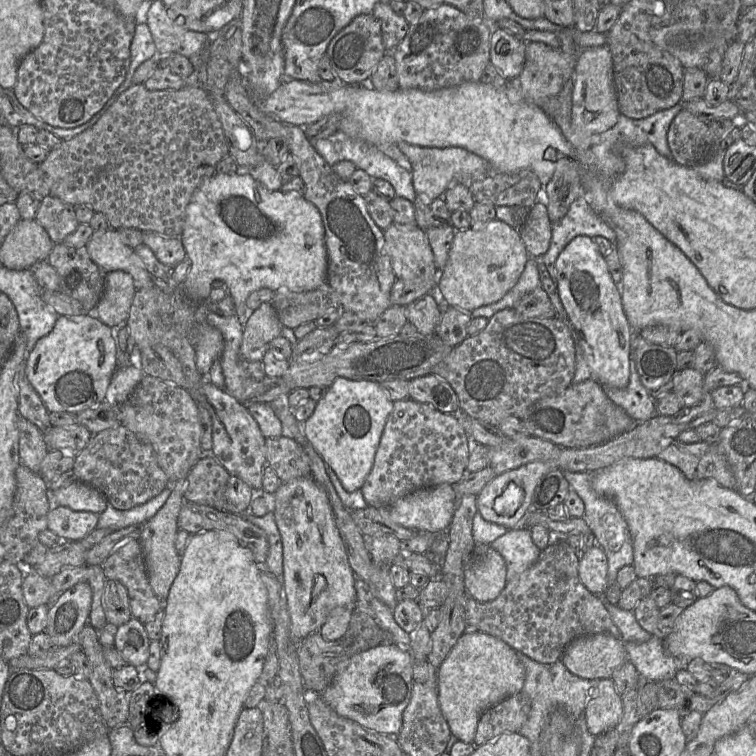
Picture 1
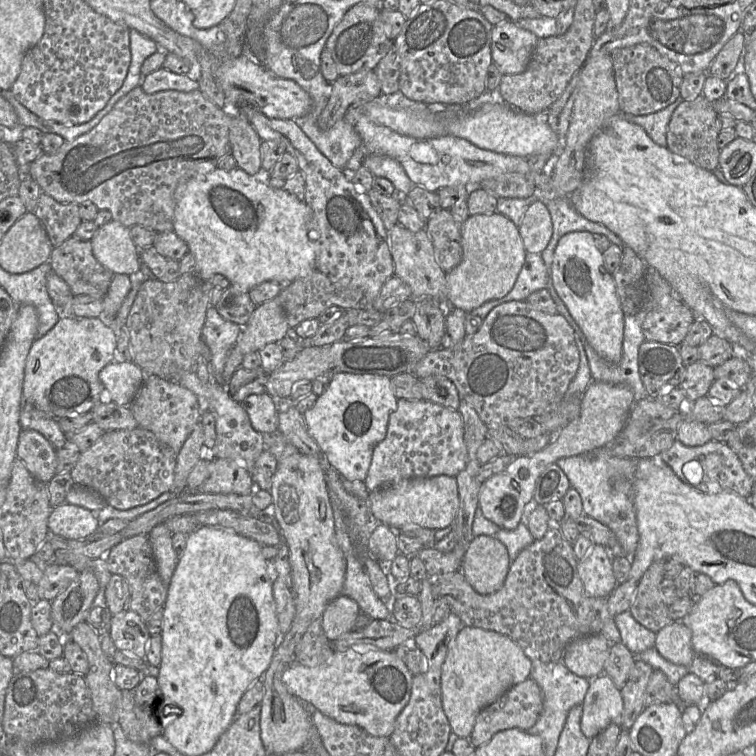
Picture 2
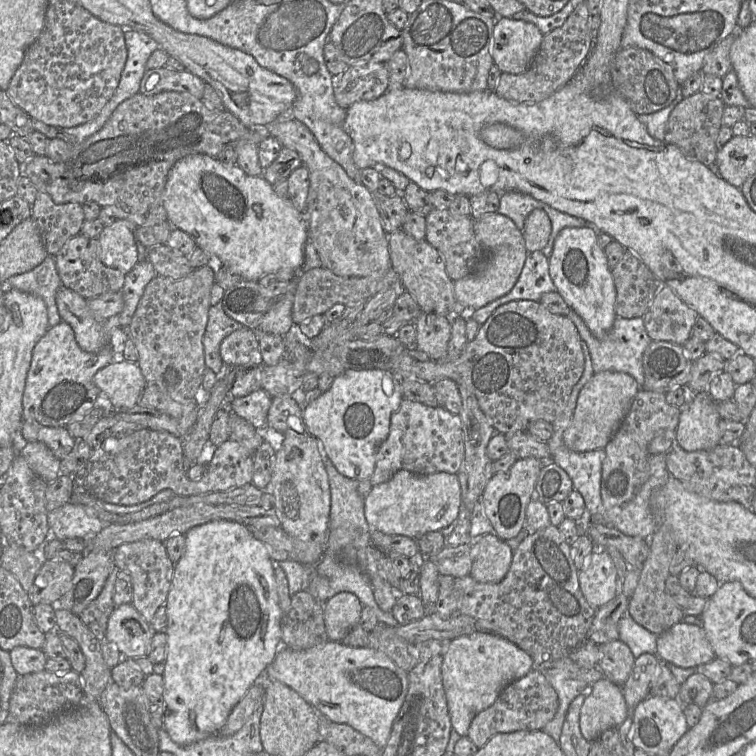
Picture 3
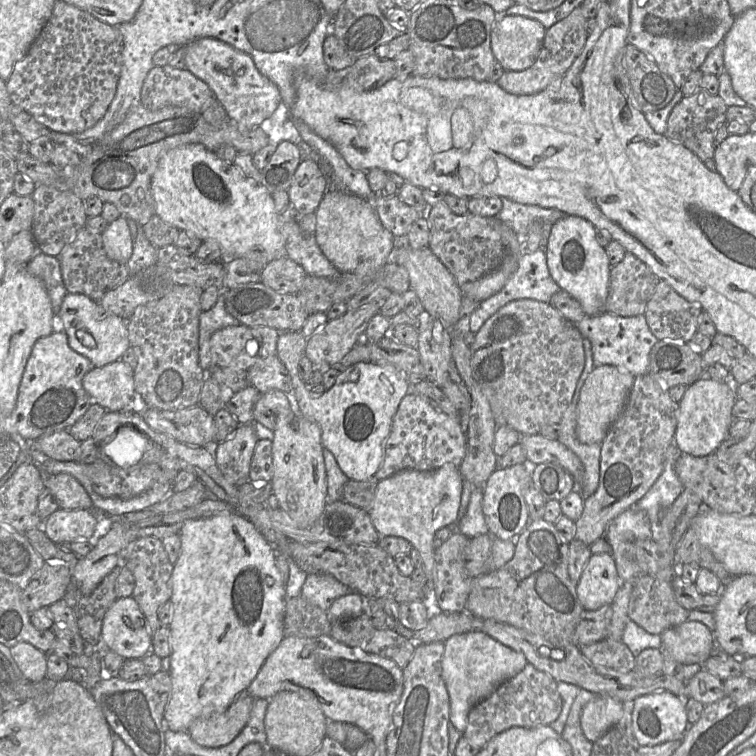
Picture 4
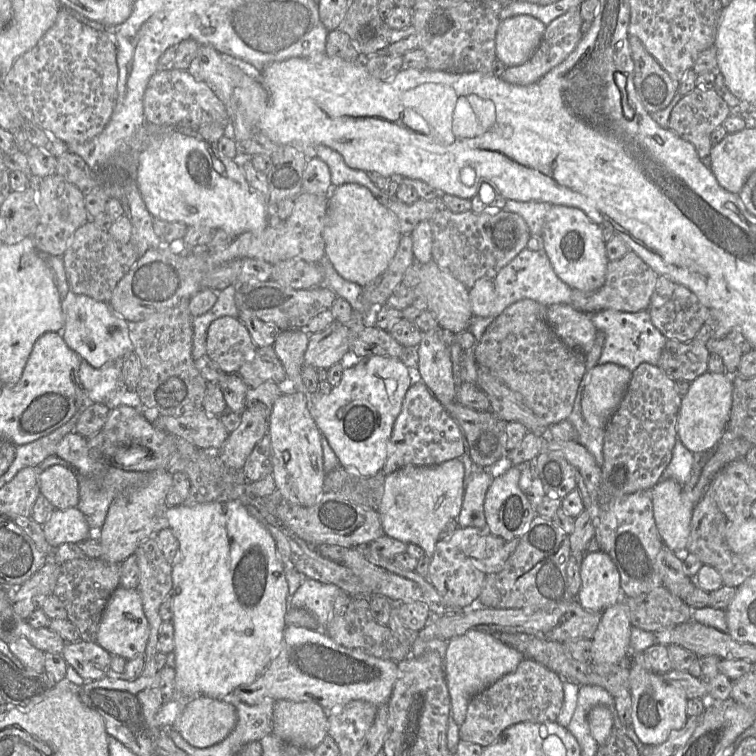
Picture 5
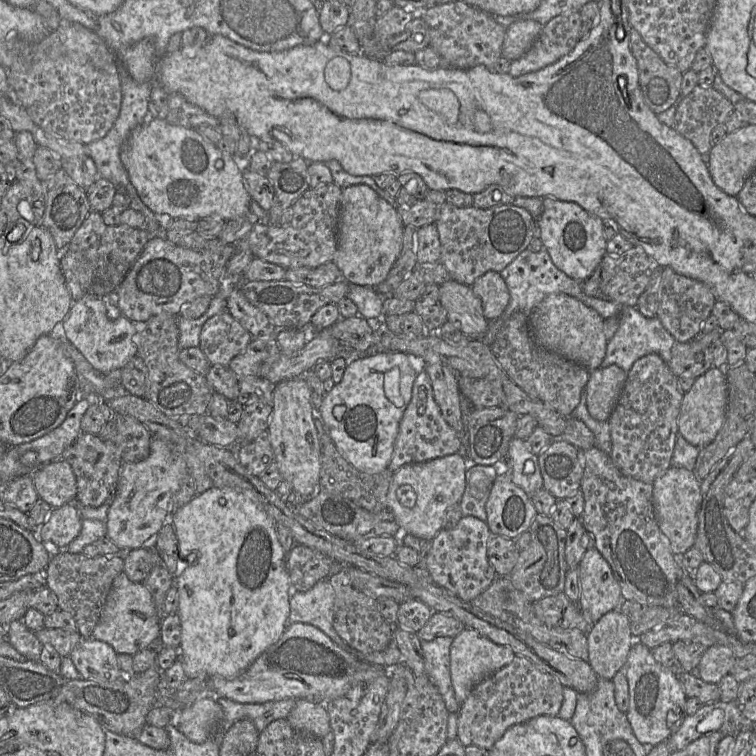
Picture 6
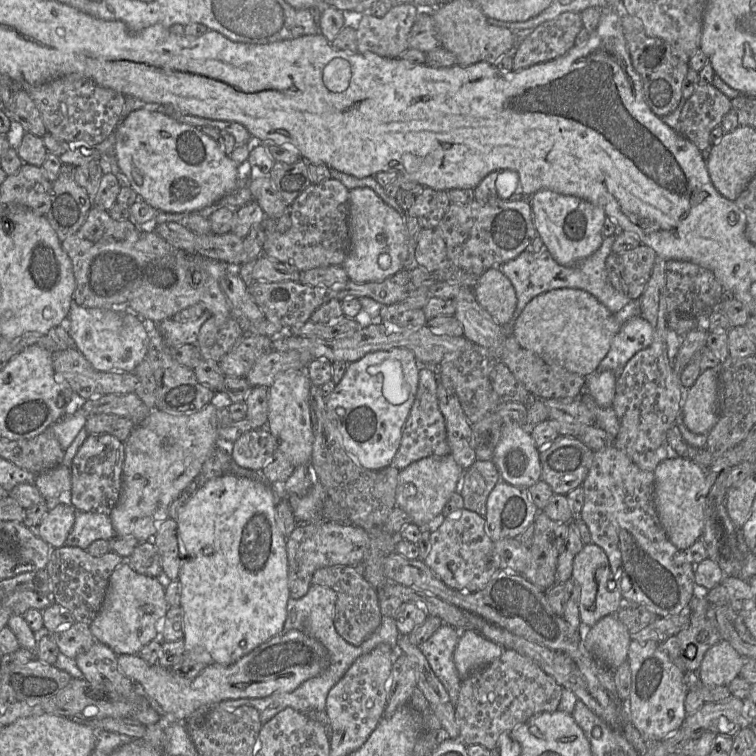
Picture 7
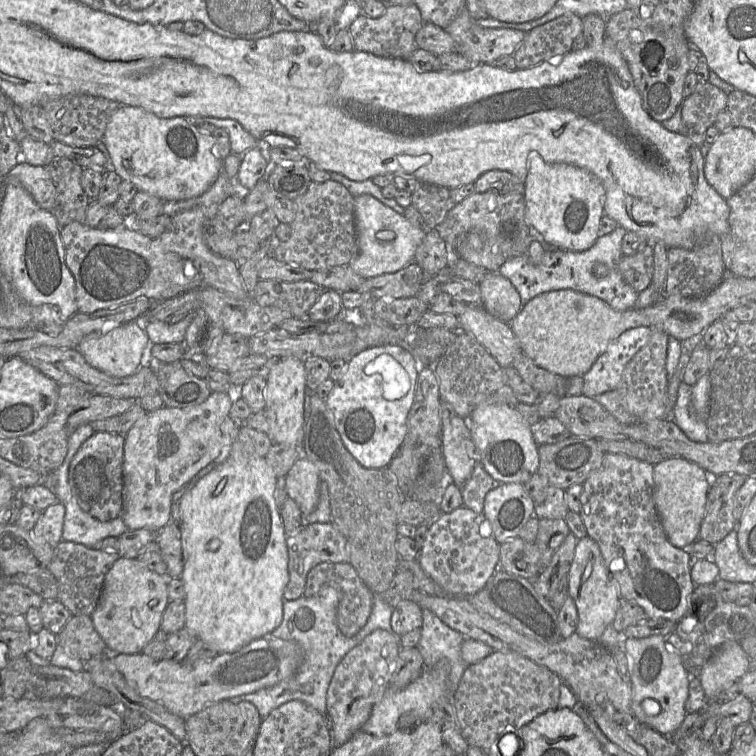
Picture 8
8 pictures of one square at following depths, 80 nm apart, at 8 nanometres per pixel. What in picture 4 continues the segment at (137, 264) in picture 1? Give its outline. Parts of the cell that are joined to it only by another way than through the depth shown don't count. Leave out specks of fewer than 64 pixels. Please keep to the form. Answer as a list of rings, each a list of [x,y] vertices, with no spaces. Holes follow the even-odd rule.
[[[119,217],[108,224],[101,236],[107,256],[114,261],[127,264],[132,255],[133,243],[126,219]]]

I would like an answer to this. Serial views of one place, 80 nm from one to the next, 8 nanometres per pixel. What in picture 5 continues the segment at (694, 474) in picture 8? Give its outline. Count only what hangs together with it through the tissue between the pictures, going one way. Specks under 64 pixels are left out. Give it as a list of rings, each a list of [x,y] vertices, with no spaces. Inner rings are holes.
[[[673,479],[658,481],[651,488],[651,499],[662,543],[673,552],[685,550],[695,504]]]

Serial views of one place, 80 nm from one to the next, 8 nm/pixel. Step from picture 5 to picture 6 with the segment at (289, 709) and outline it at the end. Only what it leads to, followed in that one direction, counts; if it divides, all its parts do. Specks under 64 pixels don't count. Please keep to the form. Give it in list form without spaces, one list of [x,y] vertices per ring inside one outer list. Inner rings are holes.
[[[297,699],[286,719],[294,729],[319,738],[323,738],[331,731],[325,705],[320,702]]]

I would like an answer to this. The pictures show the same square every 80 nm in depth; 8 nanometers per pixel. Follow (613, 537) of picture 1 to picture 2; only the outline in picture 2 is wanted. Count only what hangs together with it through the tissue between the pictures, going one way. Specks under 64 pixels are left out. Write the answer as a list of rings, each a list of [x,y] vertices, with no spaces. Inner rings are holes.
[[[587,452],[560,458],[555,463],[579,493],[584,514],[604,524],[616,535],[619,549],[609,551],[611,557],[625,556],[631,562],[639,541],[634,507],[634,482],[639,459],[642,458],[617,458],[607,452]]]

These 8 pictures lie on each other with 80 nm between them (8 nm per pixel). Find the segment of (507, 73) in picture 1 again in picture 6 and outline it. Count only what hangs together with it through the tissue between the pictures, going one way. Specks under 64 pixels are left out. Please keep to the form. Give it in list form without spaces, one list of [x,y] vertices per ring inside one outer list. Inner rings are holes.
[[[533,20],[512,23],[506,28],[502,56],[510,61],[523,56],[541,32],[543,25]]]

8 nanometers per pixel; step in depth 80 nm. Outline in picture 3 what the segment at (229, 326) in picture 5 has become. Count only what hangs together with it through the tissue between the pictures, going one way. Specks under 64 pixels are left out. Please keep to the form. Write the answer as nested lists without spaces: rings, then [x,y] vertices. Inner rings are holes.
[[[241,327],[220,344],[220,356],[229,367],[250,368],[263,365],[255,331]]]

